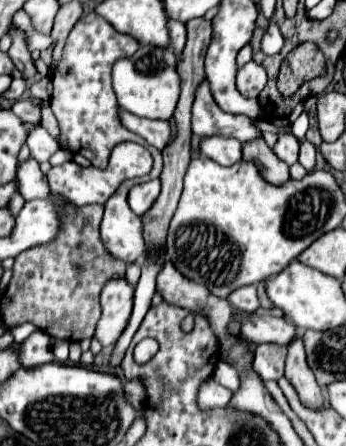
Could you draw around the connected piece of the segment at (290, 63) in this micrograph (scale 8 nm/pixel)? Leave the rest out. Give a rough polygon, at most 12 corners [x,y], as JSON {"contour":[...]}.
{"contour":[[297,45],[281,63],[277,87],[291,97],[325,75],[317,45]]}

